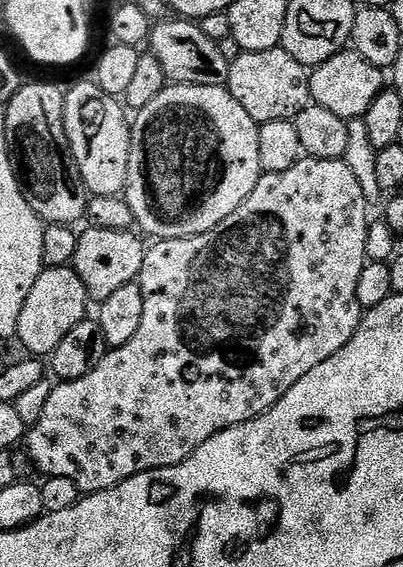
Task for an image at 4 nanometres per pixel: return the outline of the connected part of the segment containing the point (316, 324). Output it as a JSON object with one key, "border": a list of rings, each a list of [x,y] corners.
{"border":[[[301,157],[284,172],[273,174],[261,173],[258,184],[254,184],[254,192],[242,200],[242,204],[222,224],[210,228],[210,232],[195,234],[189,238],[169,236],[165,242],[149,245],[144,251],[144,263],[138,279],[139,293],[143,295],[142,324],[138,324],[138,332],[126,344],[107,351],[104,359],[97,361],[88,374],[80,379],[61,381],[53,385],[50,400],[46,400],[46,408],[42,408],[42,416],[27,431],[26,455],[33,467],[41,470],[44,478],[65,478],[74,480],[81,495],[87,496],[106,492],[142,472],[150,472],[158,468],[170,468],[182,460],[186,460],[206,440],[213,438],[218,432],[234,428],[243,422],[249,422],[264,414],[306,372],[314,372],[318,364],[330,360],[356,334],[362,317],[362,307],[358,300],[358,280],[369,261],[366,252],[366,236],[370,225],[368,218],[368,198],[364,195],[364,186],[360,178],[347,166],[347,161],[335,158]]]}

